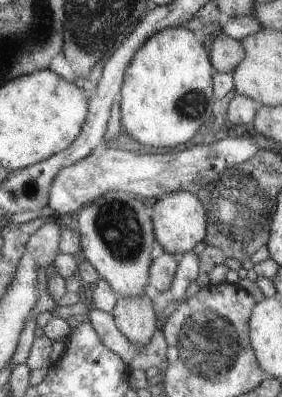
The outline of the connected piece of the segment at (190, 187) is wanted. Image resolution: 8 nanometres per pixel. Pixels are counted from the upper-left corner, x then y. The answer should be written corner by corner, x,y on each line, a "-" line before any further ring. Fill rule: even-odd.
248,134
207,140
187,150
158,154
135,154
111,147
95,150
79,159
75,164
61,168
48,191
48,205
58,216
76,213
103,196
109,190
127,192
141,198
163,198
166,194
184,190
198,194
211,182
219,180
223,170
245,162
259,152
260,147

